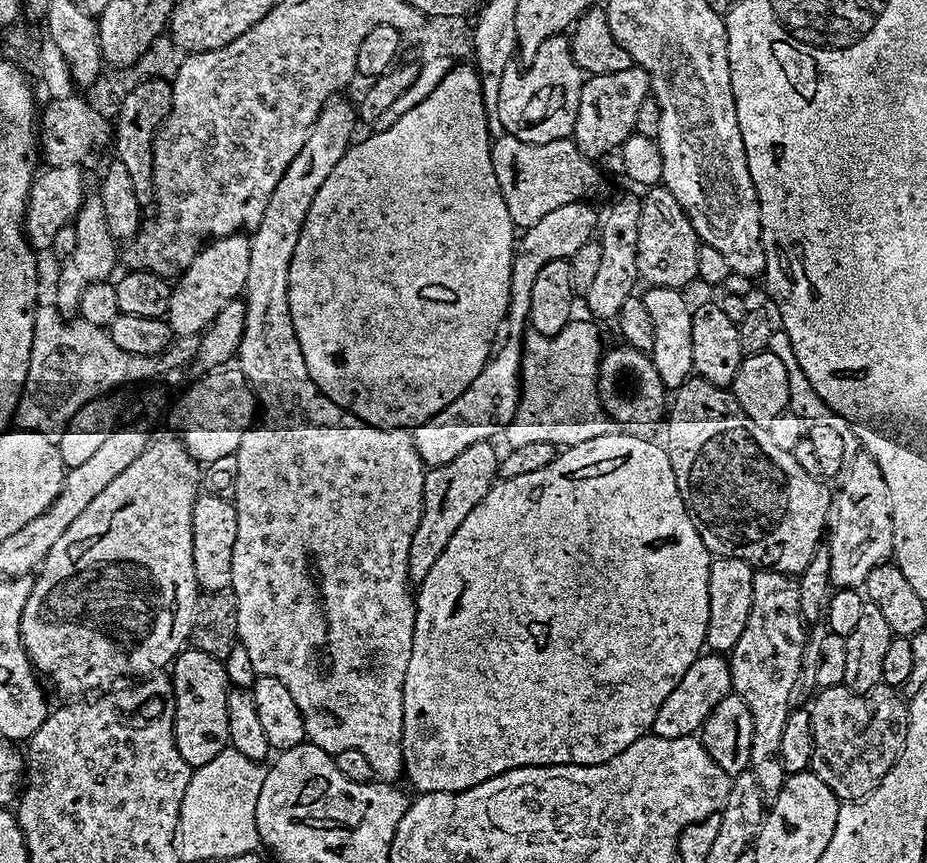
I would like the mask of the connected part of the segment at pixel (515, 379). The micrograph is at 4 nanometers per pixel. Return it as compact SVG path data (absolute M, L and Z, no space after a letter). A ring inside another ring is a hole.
M577 202L558 206L558 210L550 210L550 214L546 214L546 218L542 218L534 226L523 229L521 236L524 237L521 240L519 237L512 253L510 298L508 315L505 316L502 325L503 339L499 341L498 347L478 374L478 378L474 378L474 382L462 395L454 398L454 402L450 402L450 406L446 406L434 418L411 429L414 446L428 468L437 468L446 462L454 462L454 458L458 458L462 450L491 439L496 428L506 428L509 421L514 418L520 405L524 338L534 278L538 278L538 272L551 260L569 261L582 245L593 239L598 228L598 212L596 216L590 205L588 202Z

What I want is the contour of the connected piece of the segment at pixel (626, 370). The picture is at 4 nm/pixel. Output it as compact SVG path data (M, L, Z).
M619 346L603 353L600 357L600 375L596 377L596 386L601 405L617 425L628 426L624 424L652 424L655 420L663 421L666 416L666 389L658 370L654 370L654 362L651 355L646 352L640 352L637 348Z

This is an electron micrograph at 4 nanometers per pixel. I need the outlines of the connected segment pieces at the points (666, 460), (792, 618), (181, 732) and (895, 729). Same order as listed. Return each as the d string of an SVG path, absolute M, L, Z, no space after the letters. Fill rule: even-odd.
M609 430L606 435L598 438L590 438L590 442L578 442L565 447L550 462L550 466L542 466L542 470L534 470L534 474L521 474L518 478L500 480L493 484L492 488L466 514L462 526L454 530L454 538L446 542L446 550L442 550L438 562L434 562L430 574L418 585L415 593L416 602L416 633L412 643L412 653L410 654L410 666L406 666L406 682L404 683L404 729L402 730L402 754L404 755L404 776L417 789L417 793L426 792L465 792L482 782L486 782L495 776L501 776L504 772L509 772L515 768L529 768L530 766L550 766L551 764L601 764L626 750L638 738L649 735L652 730L652 723L658 714L658 706L670 698L670 690L678 686L682 674L690 670L694 661L702 655L705 647L706 626L708 625L708 615L710 614L710 598L708 597L708 579L710 578L710 566L713 557L708 551L708 547L702 542L698 530L694 530L694 522L682 502L682 494L678 494L678 486L674 478L674 470L670 466L670 458L663 447L651 444L648 440L643 440L640 436L627 436L624 430Z
M773 568L754 571L750 619L730 653L732 692L750 706L750 718L754 718L754 742L750 742L748 767L768 798L779 794L786 779L780 761L782 730L794 707L792 691L801 683L806 625L798 606L799 593L799 583L785 572L776 572Z
M189 647L176 657L171 672L170 695L176 704L174 742L178 754L195 770L218 758L218 754L229 747L226 714L226 698L230 691L228 675L221 661L215 660L210 654L202 654L194 647Z
M883 682L869 692L851 692L843 684L820 688L808 708L814 729L811 771L841 802L864 799L886 778L900 757L908 733L908 704L897 689Z

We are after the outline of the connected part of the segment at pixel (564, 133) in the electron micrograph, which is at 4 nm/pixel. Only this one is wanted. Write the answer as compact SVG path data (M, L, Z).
M567 35L551 36L527 61L528 69L523 72L516 62L505 68L502 86L498 92L498 116L505 133L518 138L527 144L545 144L555 140L568 140L578 118L578 102L580 101L580 85L582 73L572 57L572 45Z

